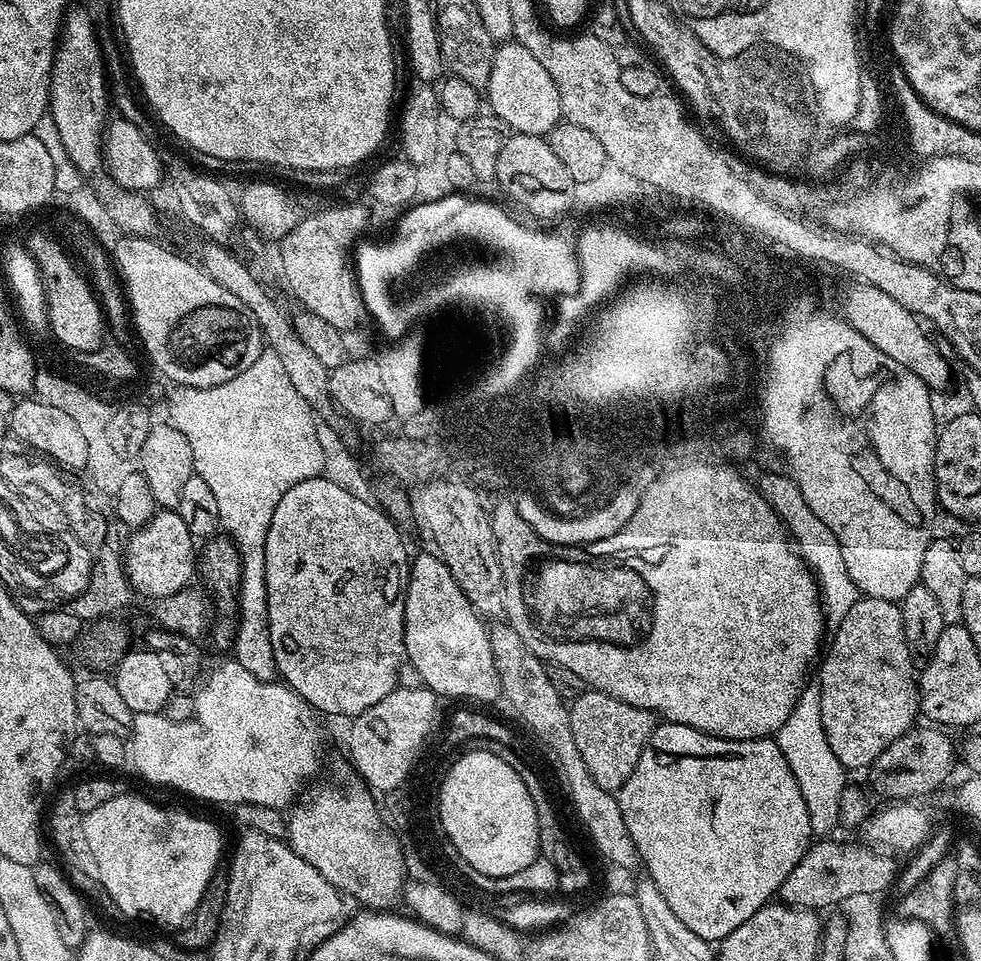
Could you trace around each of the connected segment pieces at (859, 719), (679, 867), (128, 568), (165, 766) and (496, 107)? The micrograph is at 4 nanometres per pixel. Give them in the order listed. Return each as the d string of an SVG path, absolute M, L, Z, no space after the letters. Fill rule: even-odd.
M864 596L854 602L850 614L846 614L846 618L835 625L833 632L836 633L832 636L832 645L829 648L827 645L818 664L822 726L826 730L830 750L838 754L838 762L842 762L846 770L867 769L876 761L878 754L890 746L890 742L902 738L902 734L906 734L917 723L918 672L912 669L914 657L906 642L897 601Z
M657 723L648 739L648 745L642 750L642 758L638 758L638 766L634 766L634 774L626 778L626 782L618 793L622 818L626 822L626 830L636 847L639 863L648 867L651 883L655 884L663 899L669 903L670 910L678 916L698 936L709 942L725 940L746 918L750 918L758 909L764 907L779 893L782 882L794 866L804 856L804 851L813 839L810 814L806 814L806 802L802 798L802 790L798 790L798 782L794 782L794 774L790 774L790 766L786 766L786 758L782 758L782 750L778 750L775 739L762 740L723 740L717 736L707 736L705 732L694 730L690 726Z
M175 510L157 511L146 526L135 529L129 536L132 537L127 537L126 551L123 553L124 570L139 595L141 592L151 598L169 596L193 583L198 568L198 548L195 548L197 545L190 530L186 530L186 522L182 522Z
M227 658L221 664L210 667L206 672L206 679L194 693L196 709L186 722L170 722L163 714L154 712L138 712L132 718L130 733L130 760L136 768L152 784L165 784L168 788L177 788L188 796L197 796L200 800L209 800L212 804L253 804L254 806L270 806L271 808L287 809L317 779L320 763L324 760L324 732L320 729L317 713L309 708L299 694L283 682L276 680L259 680L254 674L249 674L234 658Z
M504 42L497 47L486 89L486 104L492 107L489 108L491 115L497 116L513 133L544 136L562 120L554 78L546 74L542 62L530 50L515 42Z

